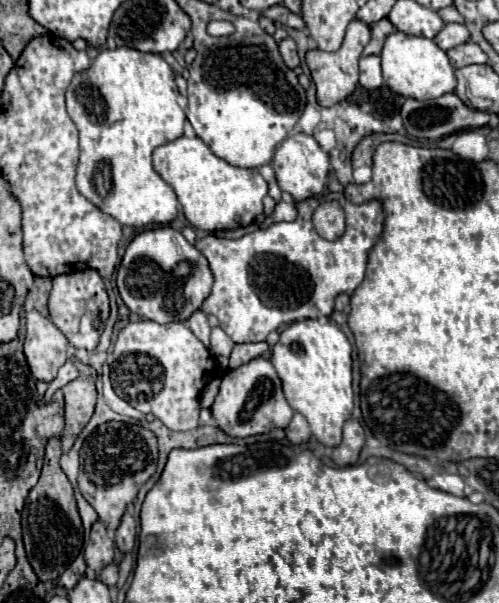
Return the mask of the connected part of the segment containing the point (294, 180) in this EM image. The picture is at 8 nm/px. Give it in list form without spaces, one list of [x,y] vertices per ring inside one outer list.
[[[292,134],[276,150],[276,154],[272,158],[272,168],[276,172],[278,186],[284,192],[292,194],[294,200],[306,200],[310,196],[318,196],[324,190],[324,184],[328,180],[330,160],[328,160],[328,154],[318,146],[318,142],[312,136]]]

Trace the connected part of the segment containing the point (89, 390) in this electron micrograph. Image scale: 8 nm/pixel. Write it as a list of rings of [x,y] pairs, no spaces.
[[[76,378],[70,384],[66,384],[62,392],[64,392],[64,402],[66,402],[66,424],[62,430],[62,436],[64,436],[62,450],[68,452],[76,436],[82,432],[82,428],[88,424],[88,420],[94,414],[96,386],[90,378]]]

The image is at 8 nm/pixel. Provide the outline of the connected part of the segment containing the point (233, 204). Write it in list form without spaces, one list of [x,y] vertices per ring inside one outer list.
[[[186,118],[182,136],[158,146],[152,152],[154,170],[174,188],[186,220],[206,232],[220,228],[250,226],[262,214],[262,198],[268,194],[268,184],[256,168],[230,166],[226,160],[212,154],[212,150],[198,138],[194,126]]]

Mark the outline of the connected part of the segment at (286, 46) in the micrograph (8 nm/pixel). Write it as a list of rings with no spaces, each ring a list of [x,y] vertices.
[[[284,38],[284,40],[278,44],[278,48],[280,48],[280,56],[282,56],[282,60],[288,64],[288,68],[296,68],[296,66],[300,64],[298,54],[296,54],[296,42],[294,42],[292,38]]]

